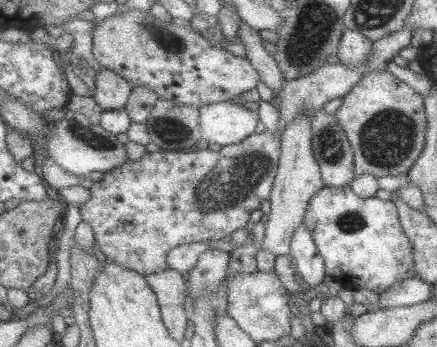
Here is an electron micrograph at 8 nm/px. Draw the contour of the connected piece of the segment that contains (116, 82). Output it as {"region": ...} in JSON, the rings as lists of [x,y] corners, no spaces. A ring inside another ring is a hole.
{"region":[[[103,68],[97,75],[95,98],[106,110],[127,108],[135,86],[121,74]]]}

